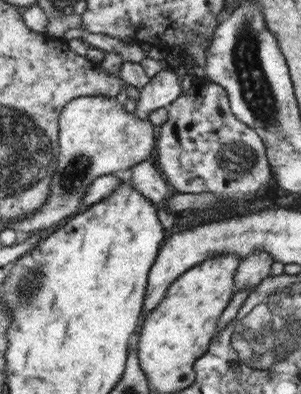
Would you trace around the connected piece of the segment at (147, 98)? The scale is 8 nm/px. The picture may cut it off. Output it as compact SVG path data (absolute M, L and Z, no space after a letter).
M173 68L160 69L149 77L148 83L139 90L135 109L132 114L139 119L146 119L149 112L167 107L180 94L180 82Z

